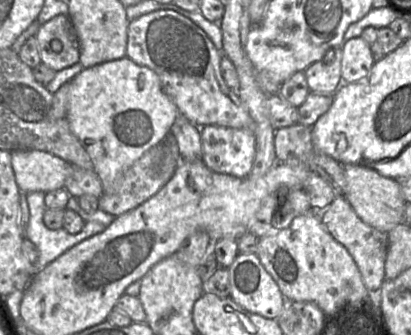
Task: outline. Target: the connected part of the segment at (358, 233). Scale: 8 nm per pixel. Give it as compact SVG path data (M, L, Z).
M336 195L335 199L324 211L317 212L328 232L352 256L368 290L370 292L380 291L381 285L385 280L385 260L388 246L387 233L364 223L352 209L344 195Z

